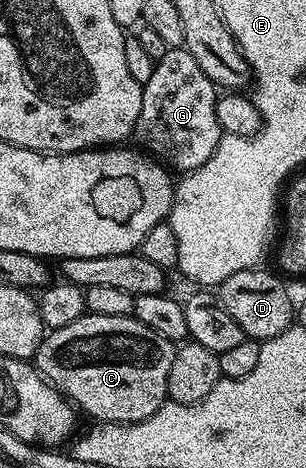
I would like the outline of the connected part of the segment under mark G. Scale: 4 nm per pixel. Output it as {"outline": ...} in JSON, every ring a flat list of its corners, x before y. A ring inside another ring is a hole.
{"outline":[[184,46,168,47,165,57,156,59,153,77,149,77,149,81,143,84,141,113,137,117,134,142,139,142,138,146,146,154,166,165,172,172,195,171,201,165,205,165,205,161,209,161,209,157,213,157,220,139,224,136,215,112,216,98,215,82,209,77,205,77,201,65,197,65,197,61,193,61,193,53,189,53]]}

